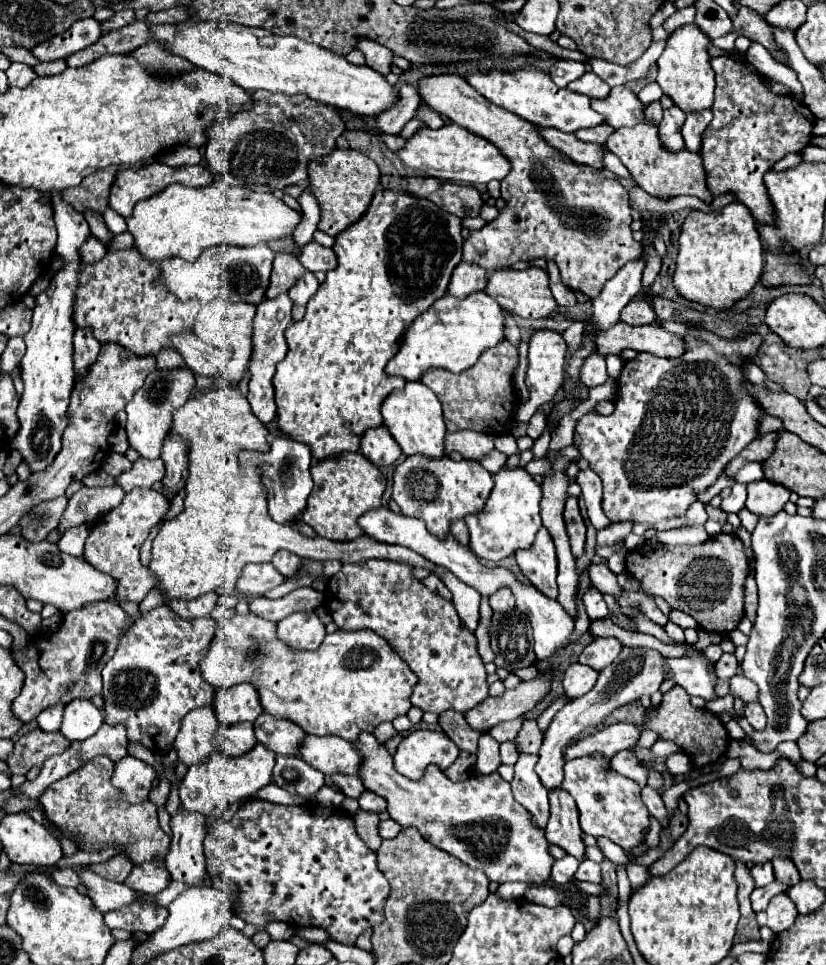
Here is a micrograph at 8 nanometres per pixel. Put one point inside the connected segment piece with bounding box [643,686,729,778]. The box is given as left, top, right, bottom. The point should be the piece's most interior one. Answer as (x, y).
(699, 732)

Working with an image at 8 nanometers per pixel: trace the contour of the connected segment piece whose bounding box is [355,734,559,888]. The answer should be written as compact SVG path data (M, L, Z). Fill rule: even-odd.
M361 734L361 742L355 742L357 750L363 754L361 764L361 780L365 782L365 788L383 796L387 800L387 812L389 816L399 822L401 826L413 826L419 830L423 838L427 838L433 846L453 854L469 868L479 868L485 872L489 880L495 880L499 884L503 882L527 882L527 884L549 884L559 888L557 884L551 884L549 868L553 866L553 858L549 854L549 842L545 842L543 830L537 830L533 824L529 824L529 814L525 814L523 806L517 804L511 796L511 784L505 782L497 772L491 776L473 774L471 778L463 782L451 782L437 766L429 766L425 776L417 782L401 776L393 768L393 758L389 756L387 748L381 746L373 734Z

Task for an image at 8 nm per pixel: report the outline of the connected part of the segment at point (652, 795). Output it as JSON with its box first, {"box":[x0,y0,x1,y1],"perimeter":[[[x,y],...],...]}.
{"box":[641,786,669,828],"perimeter":[[[645,786],[643,792],[641,792],[641,798],[643,798],[645,806],[649,808],[651,816],[653,816],[663,828],[667,828],[667,826],[669,826],[669,816],[667,816],[667,808],[665,808],[665,804],[663,804],[663,800],[661,800],[661,794],[659,794],[657,790],[653,790],[651,786]]]}

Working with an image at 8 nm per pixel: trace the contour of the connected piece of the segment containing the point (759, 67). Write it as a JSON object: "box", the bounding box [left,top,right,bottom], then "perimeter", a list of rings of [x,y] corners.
{"box":[747,44,803,94],"perimeter":[[[751,44],[751,48],[747,50],[747,60],[749,64],[761,74],[761,76],[767,76],[775,82],[781,82],[781,84],[787,84],[791,88],[793,94],[801,94],[803,92],[803,86],[801,82],[797,80],[797,74],[787,68],[787,66],[781,66],[779,62],[775,62],[771,58],[771,54],[761,46],[761,44]]]}

